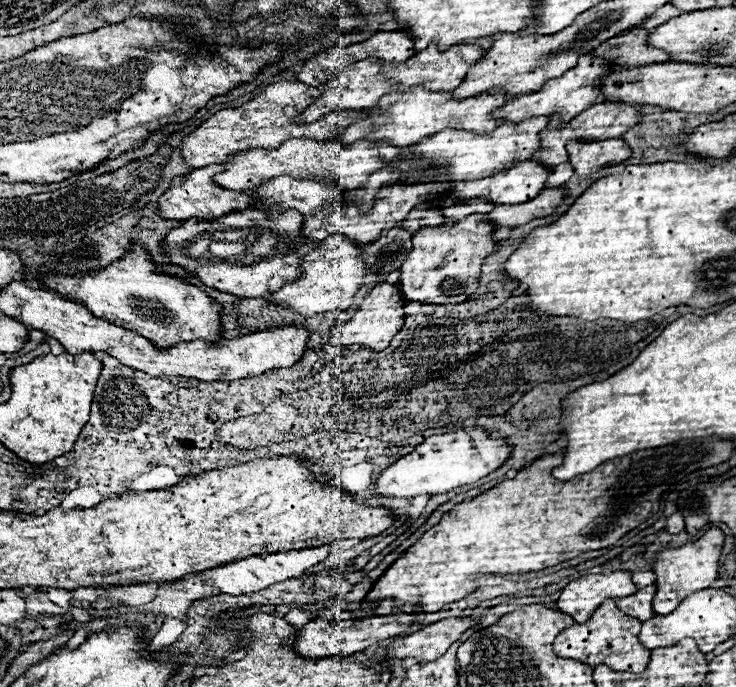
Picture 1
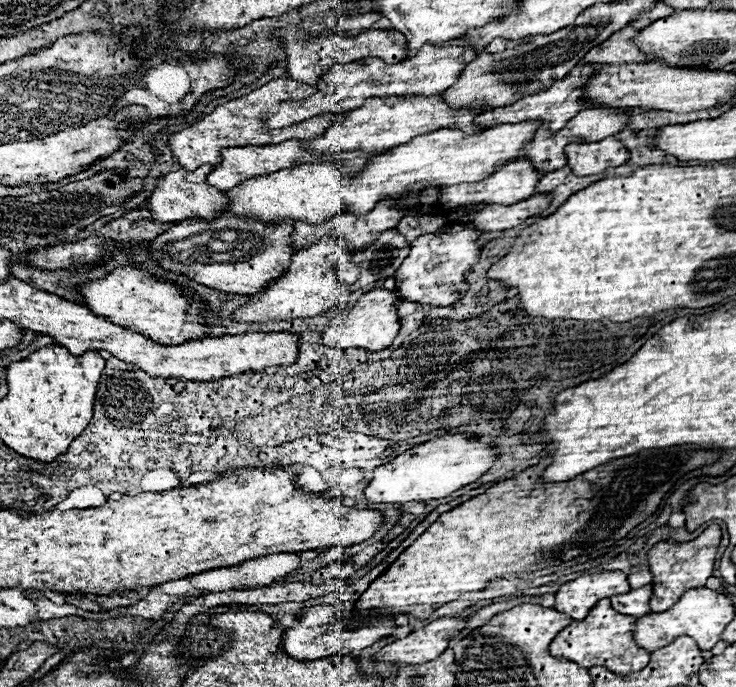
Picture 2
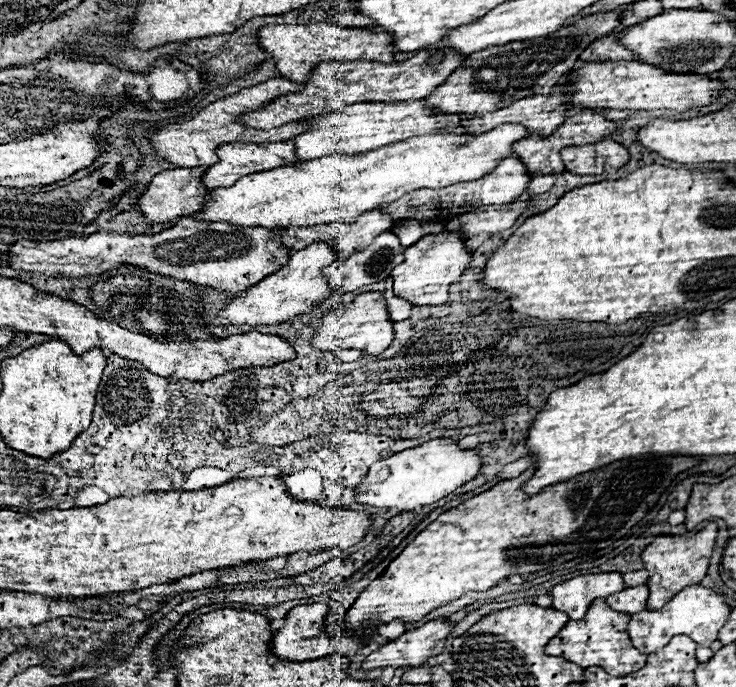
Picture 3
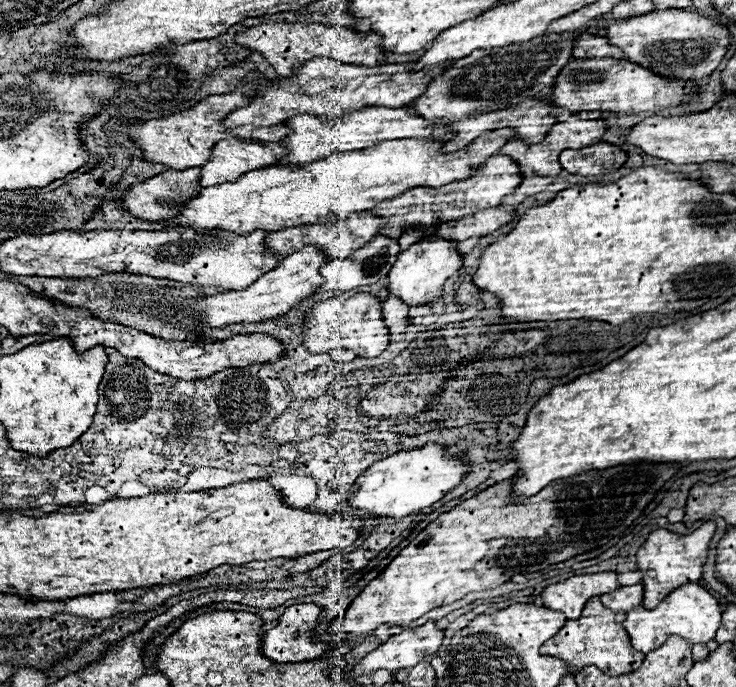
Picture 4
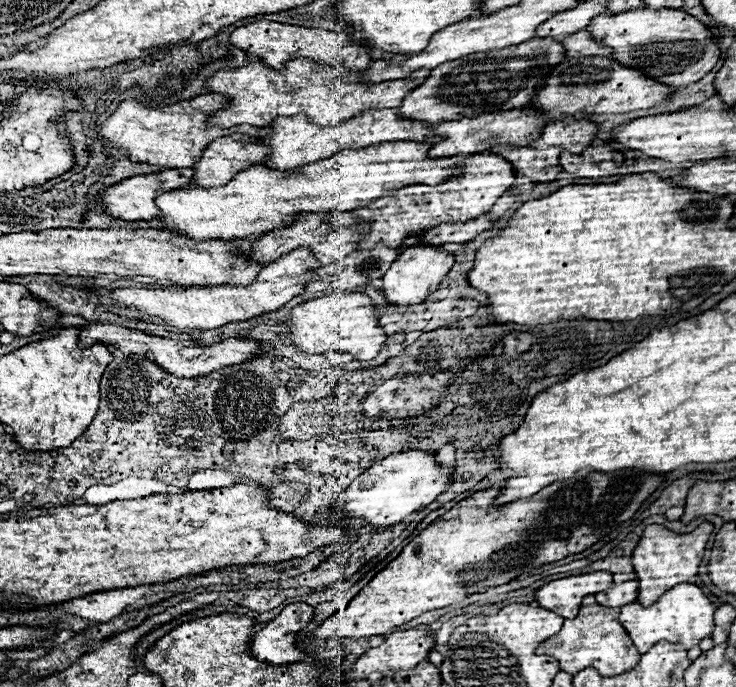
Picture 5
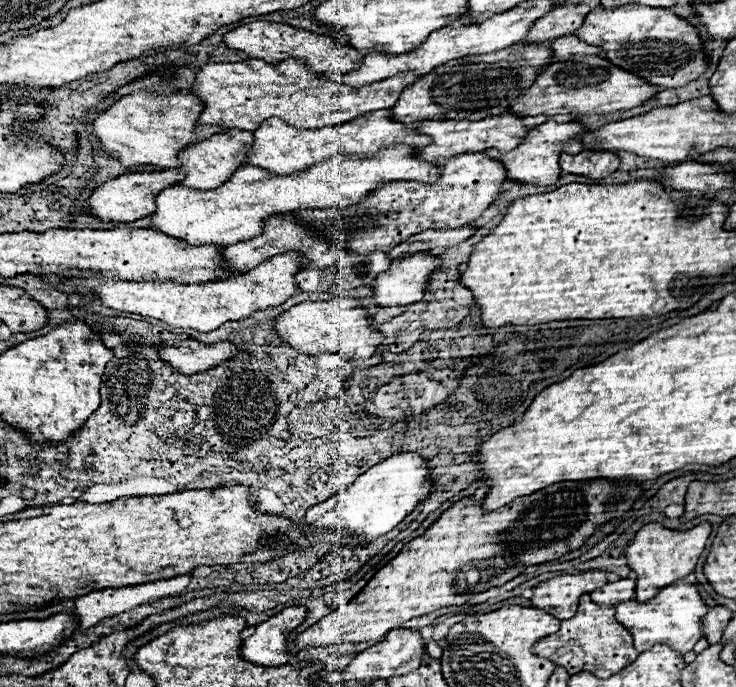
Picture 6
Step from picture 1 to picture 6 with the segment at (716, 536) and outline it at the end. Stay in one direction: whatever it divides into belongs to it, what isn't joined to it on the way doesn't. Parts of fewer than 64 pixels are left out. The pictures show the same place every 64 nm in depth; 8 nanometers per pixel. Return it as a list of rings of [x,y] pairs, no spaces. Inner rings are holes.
[[[658,522],[644,524],[634,538],[628,542],[624,556],[630,566],[630,570],[636,574],[636,600],[646,602],[650,596],[658,594],[658,588],[664,588],[666,584],[672,584],[674,580],[680,580],[694,572],[696,562],[700,554],[704,552],[706,540],[710,536],[710,524],[702,522],[686,532],[668,530]]]

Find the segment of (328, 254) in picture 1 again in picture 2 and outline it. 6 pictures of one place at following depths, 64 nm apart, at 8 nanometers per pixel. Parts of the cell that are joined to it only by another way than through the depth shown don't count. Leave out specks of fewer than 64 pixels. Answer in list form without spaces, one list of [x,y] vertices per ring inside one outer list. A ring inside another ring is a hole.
[[[322,238],[306,250],[292,256],[290,268],[268,284],[258,294],[250,296],[250,302],[240,306],[230,318],[236,322],[272,322],[272,320],[294,320],[306,316],[318,316],[332,310],[334,306],[344,306],[354,278],[358,278],[358,268],[350,264],[350,252],[338,244],[334,238]]]

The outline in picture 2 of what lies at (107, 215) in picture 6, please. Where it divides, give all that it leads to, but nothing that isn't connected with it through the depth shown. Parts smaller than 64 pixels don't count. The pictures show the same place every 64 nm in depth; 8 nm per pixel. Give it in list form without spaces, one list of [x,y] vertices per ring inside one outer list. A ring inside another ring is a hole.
[[[204,164],[202,168],[188,172],[188,170],[176,170],[176,172],[168,172],[162,178],[156,180],[156,188],[152,192],[152,196],[146,200],[146,208],[152,214],[152,220],[158,222],[178,222],[184,218],[206,218],[212,220],[218,216],[220,208],[224,208],[226,198],[222,196],[222,192],[218,188],[212,188],[210,184],[206,184],[206,176],[212,172],[214,166]]]

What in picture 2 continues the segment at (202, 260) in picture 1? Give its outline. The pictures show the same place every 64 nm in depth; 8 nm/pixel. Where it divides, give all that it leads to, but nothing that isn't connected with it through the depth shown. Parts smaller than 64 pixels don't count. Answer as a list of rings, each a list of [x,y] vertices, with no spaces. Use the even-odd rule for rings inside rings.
[[[236,216],[214,220],[186,218],[148,242],[148,252],[166,272],[184,274],[202,286],[228,294],[252,296],[290,266],[292,254],[298,252],[290,244],[292,230],[294,222],[290,220],[286,220],[286,224],[250,224]]]

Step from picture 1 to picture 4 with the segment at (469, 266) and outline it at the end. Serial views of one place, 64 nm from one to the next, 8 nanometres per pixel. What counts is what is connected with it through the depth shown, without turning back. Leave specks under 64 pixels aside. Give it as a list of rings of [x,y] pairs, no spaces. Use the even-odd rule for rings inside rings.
[[[424,238],[418,244],[412,244],[408,250],[398,254],[396,264],[388,272],[388,292],[400,298],[408,306],[430,304],[442,296],[444,282],[456,274],[462,266],[462,256],[456,252],[454,242],[438,240],[438,238]]]

